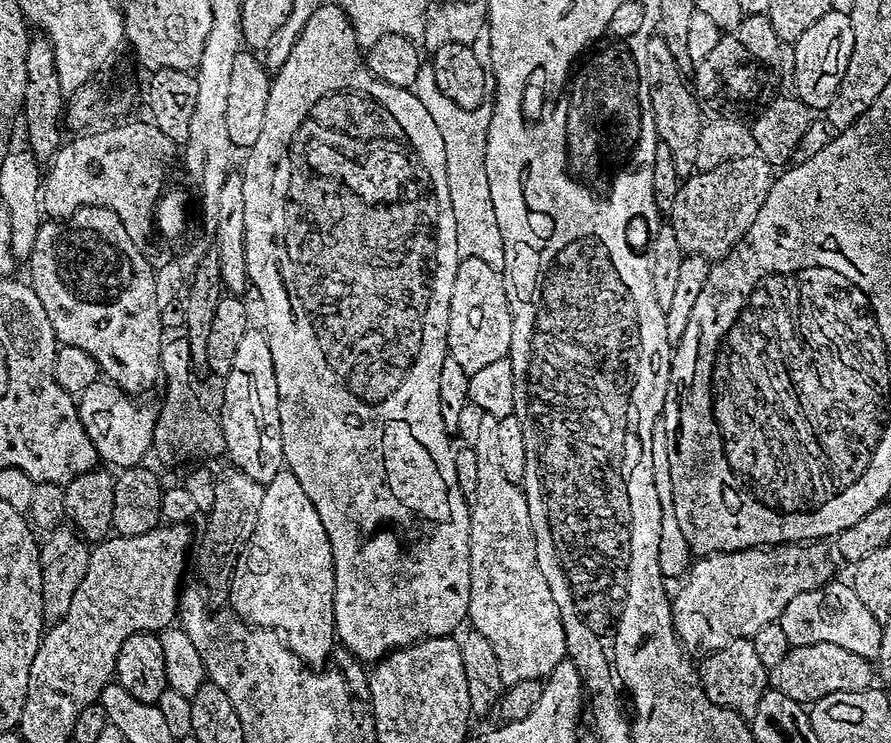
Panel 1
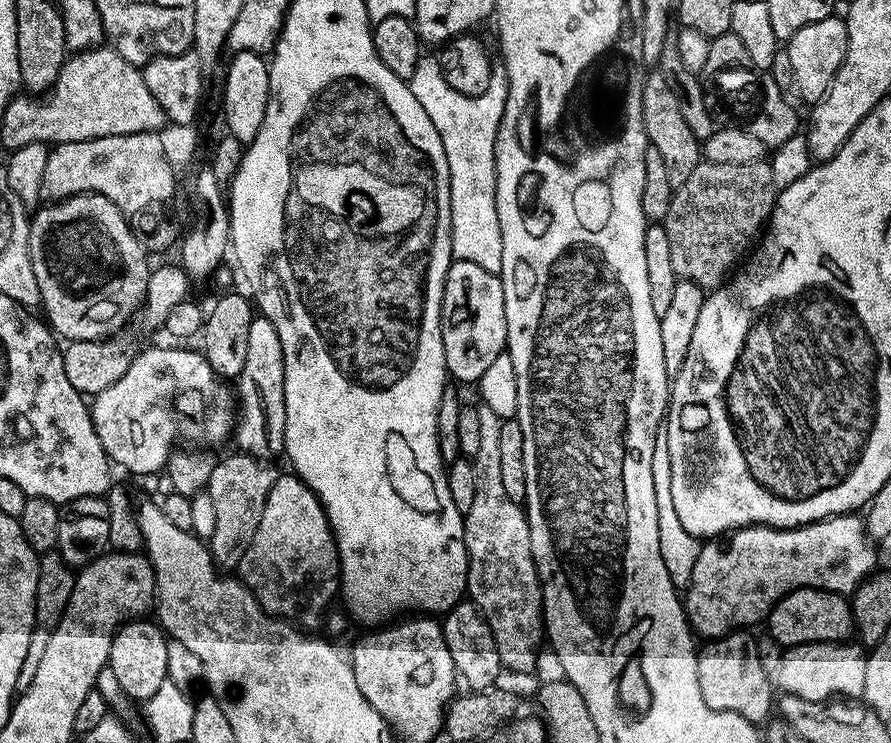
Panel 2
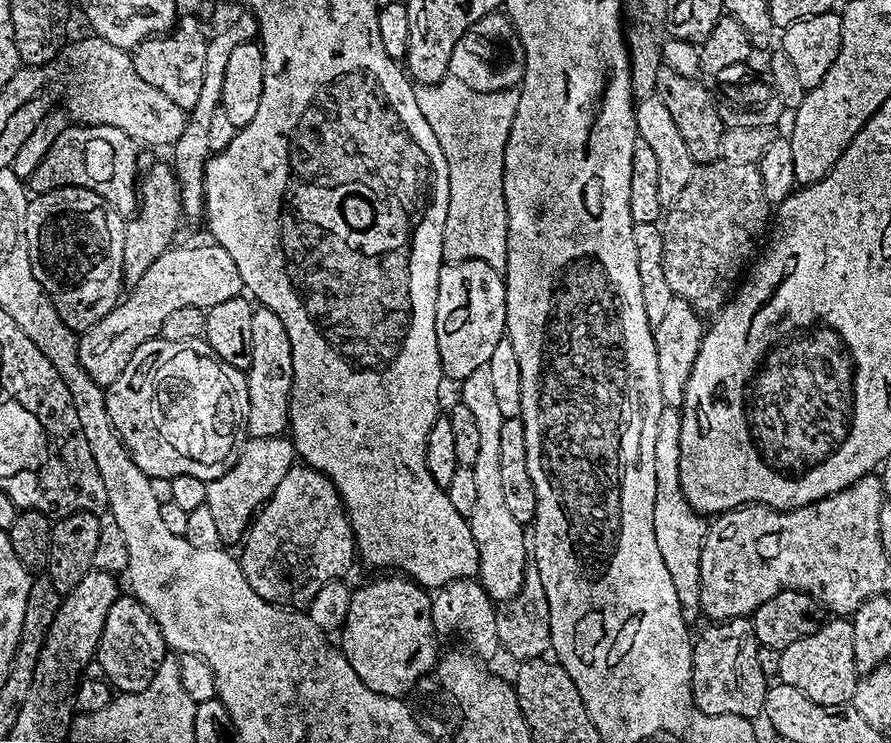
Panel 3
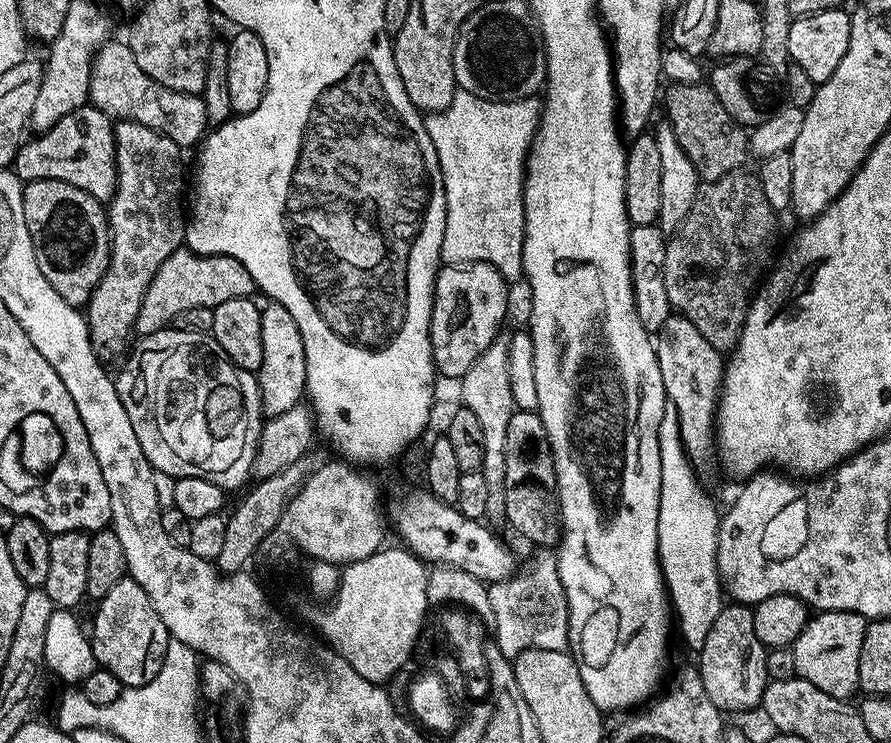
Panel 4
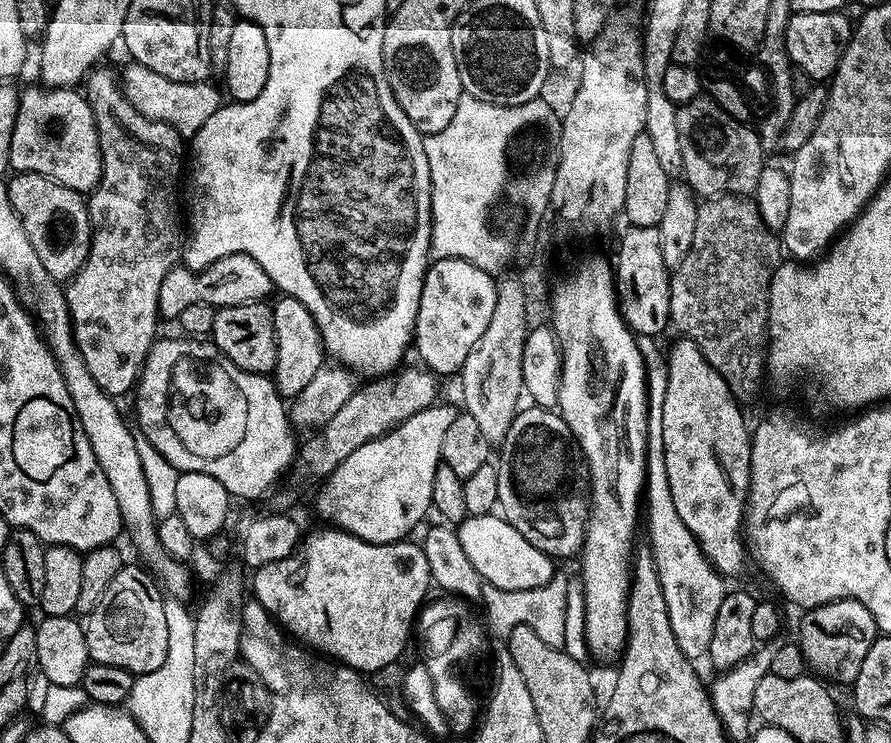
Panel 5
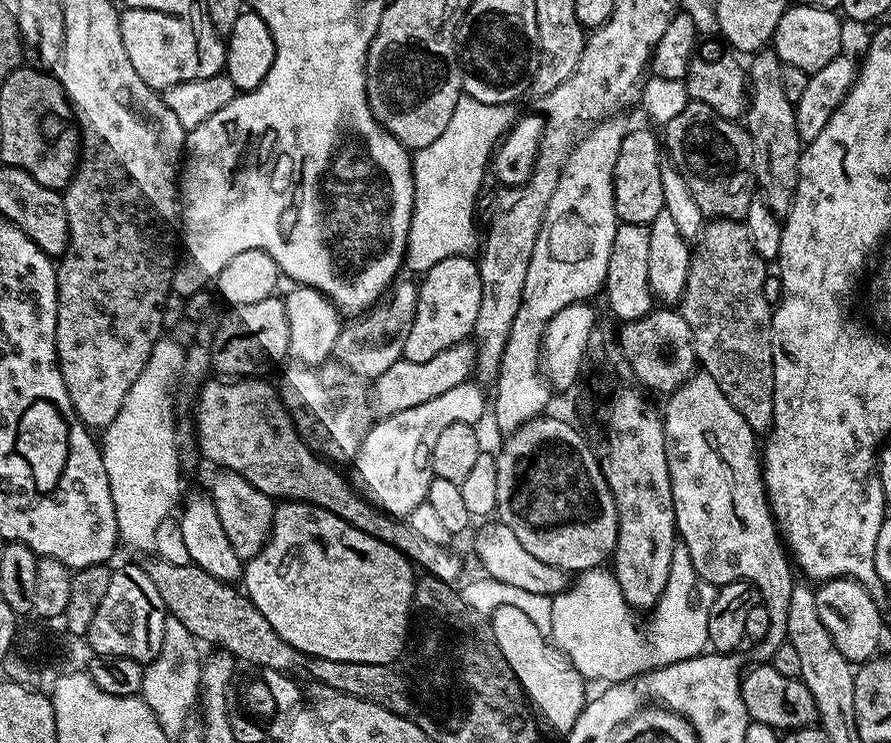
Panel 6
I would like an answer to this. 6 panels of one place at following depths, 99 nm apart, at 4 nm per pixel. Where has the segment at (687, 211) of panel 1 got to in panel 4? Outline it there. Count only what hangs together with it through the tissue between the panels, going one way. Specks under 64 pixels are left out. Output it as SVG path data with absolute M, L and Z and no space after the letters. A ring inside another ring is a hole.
M735 172L718 180L701 183L690 214L668 240L664 263L666 298L670 298L673 309L690 322L694 322L702 338L706 338L706 342L710 342L710 346L714 346L722 354L731 353L740 341L748 305L752 303L752 297L762 277L769 271L777 255L777 213L772 211L770 202L762 191L759 177L753 173L742 173Z

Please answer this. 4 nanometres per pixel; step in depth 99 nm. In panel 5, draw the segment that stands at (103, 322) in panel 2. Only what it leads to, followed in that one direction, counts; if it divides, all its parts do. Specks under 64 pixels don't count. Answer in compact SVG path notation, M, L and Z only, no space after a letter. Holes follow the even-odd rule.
M17 172L7 181L10 202L22 218L26 238L34 246L42 266L58 282L67 282L76 275L88 257L92 245L92 223L88 217L88 206L81 193L55 184L50 178L33 172Z

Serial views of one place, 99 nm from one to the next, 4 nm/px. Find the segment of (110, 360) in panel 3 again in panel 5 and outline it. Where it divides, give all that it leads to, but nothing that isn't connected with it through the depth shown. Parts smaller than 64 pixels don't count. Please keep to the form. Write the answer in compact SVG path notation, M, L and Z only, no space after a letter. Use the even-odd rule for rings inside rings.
M239 252L218 258L218 262L200 272L191 272L183 266L172 268L162 282L160 316L179 318L182 310L186 310L186 306L194 306L194 302L213 304L218 310L239 304L264 302L269 299L267 296L271 292L274 292L274 285L270 274L266 274L266 270L262 270L262 266L258 266L254 258Z

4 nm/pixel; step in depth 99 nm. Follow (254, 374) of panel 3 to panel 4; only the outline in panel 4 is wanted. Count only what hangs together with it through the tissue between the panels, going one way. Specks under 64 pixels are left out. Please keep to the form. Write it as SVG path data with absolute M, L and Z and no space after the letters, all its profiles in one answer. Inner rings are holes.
M275 302L267 306L269 308L265 307L262 311L264 364L258 373L258 383L263 411L273 417L286 414L295 404L305 399L308 387L308 358L304 338L290 310Z

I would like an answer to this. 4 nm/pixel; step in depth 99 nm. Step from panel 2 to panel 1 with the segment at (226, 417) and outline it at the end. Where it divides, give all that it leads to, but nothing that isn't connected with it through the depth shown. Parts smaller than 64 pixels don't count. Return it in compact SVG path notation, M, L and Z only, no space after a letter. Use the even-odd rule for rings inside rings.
M97 378L78 394L76 410L80 422L90 442L94 442L97 457L105 465L117 464L120 470L135 468L143 461L140 459L144 455L152 452L156 412L153 409L138 408L135 404L133 397L103 378Z

